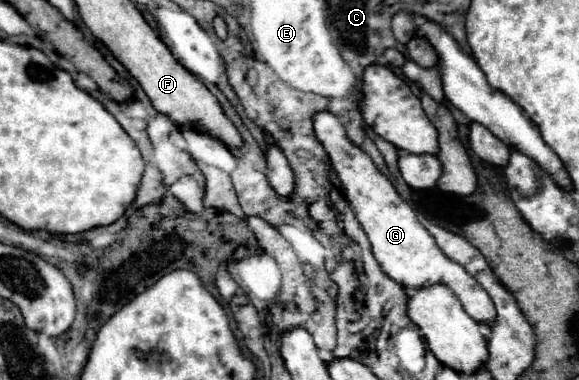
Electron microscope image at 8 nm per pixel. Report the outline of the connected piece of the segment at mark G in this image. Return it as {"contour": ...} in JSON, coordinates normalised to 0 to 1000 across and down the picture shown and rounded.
{"contour":[[[549,297],[542,308],[542,345],[546,345],[546,361],[556,371],[577,434],[580,466],[587,471],[598,503],[598,524],[608,539],[625,603],[632,608],[646,676],[656,692],[656,703],[667,713],[667,724],[708,761],[729,761],[729,755],[763,745],[791,776],[801,818],[819,845],[850,855],[857,845],[857,813],[846,776],[832,761],[832,750],[826,750],[819,729],[812,729],[798,708],[798,697],[777,687],[756,655],[750,624],[722,582],[715,550],[691,518],[691,508],[680,497],[674,471],[653,450],[646,424],[598,361],[587,318],[573,297]]]}

